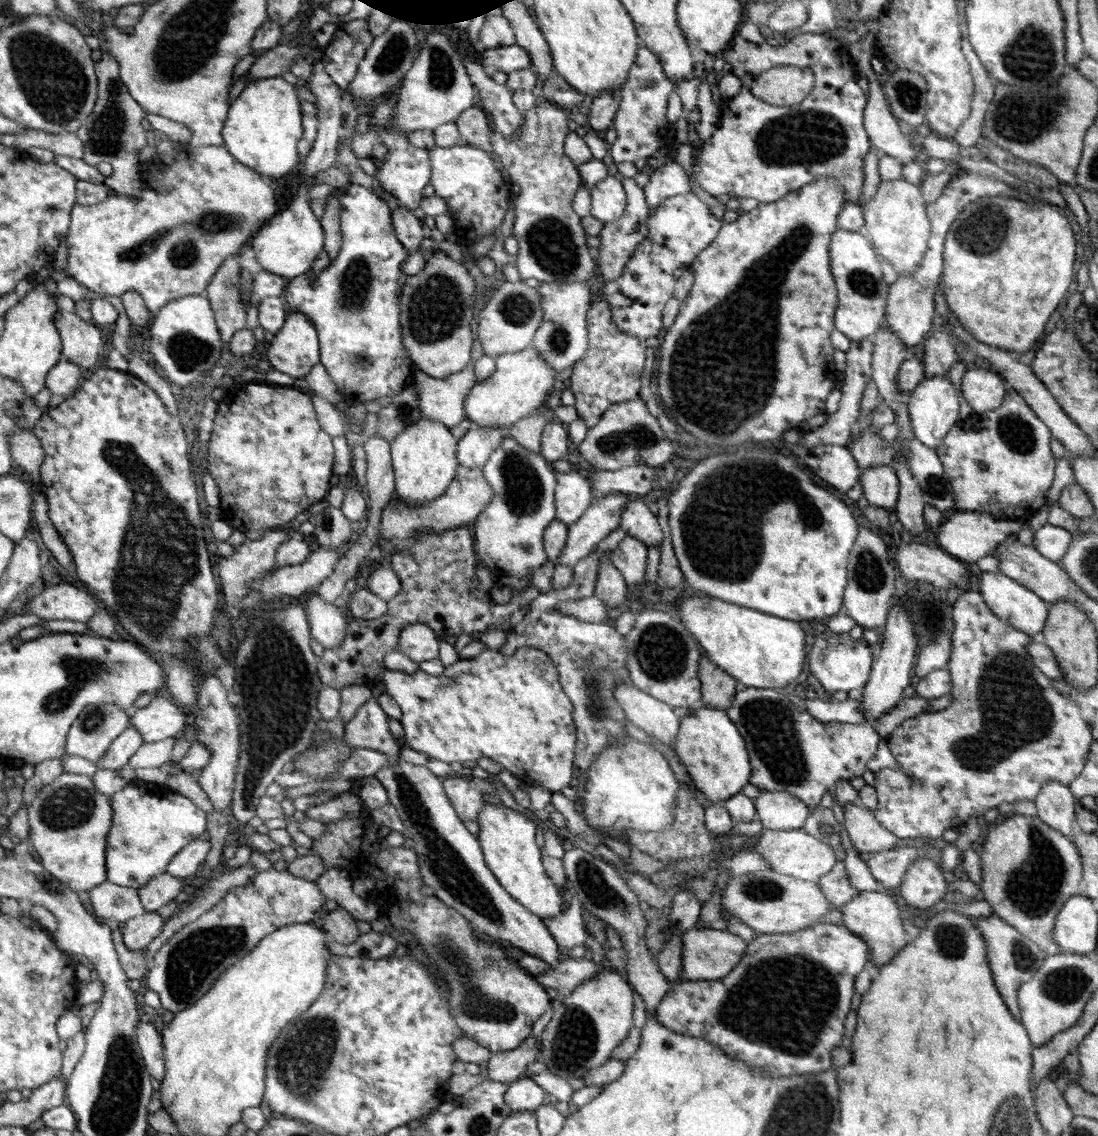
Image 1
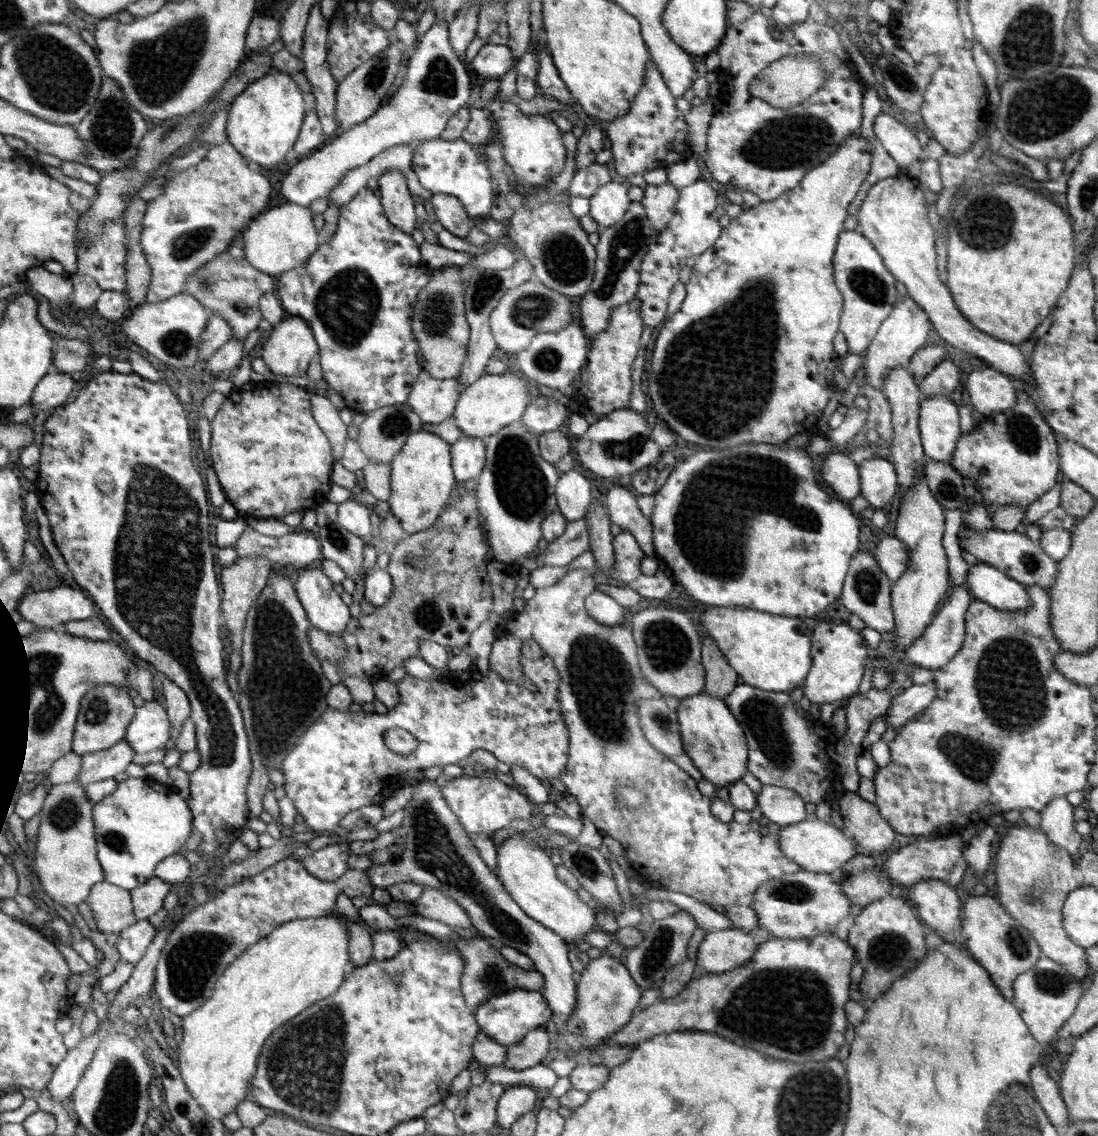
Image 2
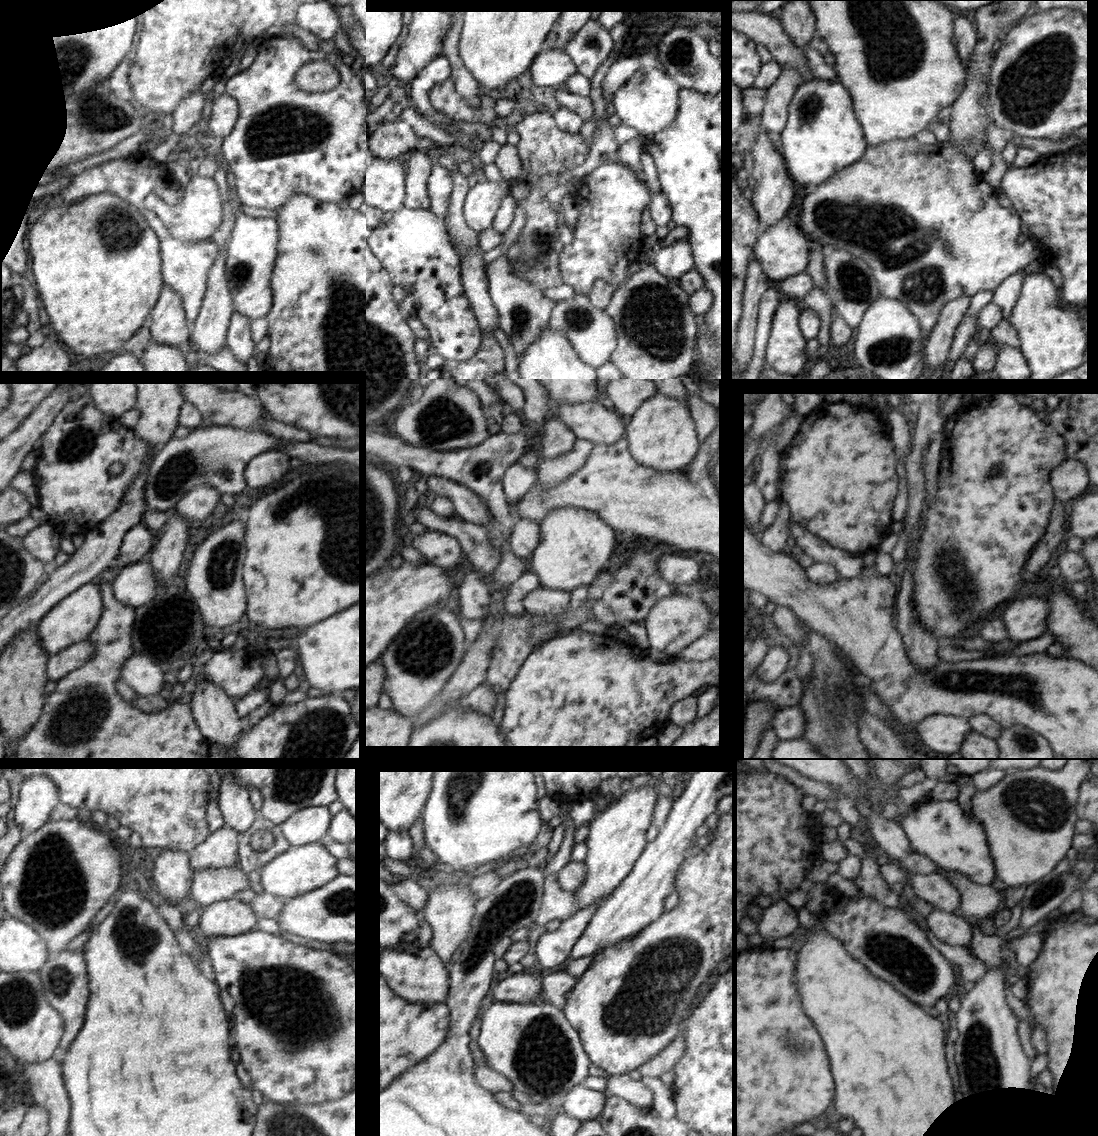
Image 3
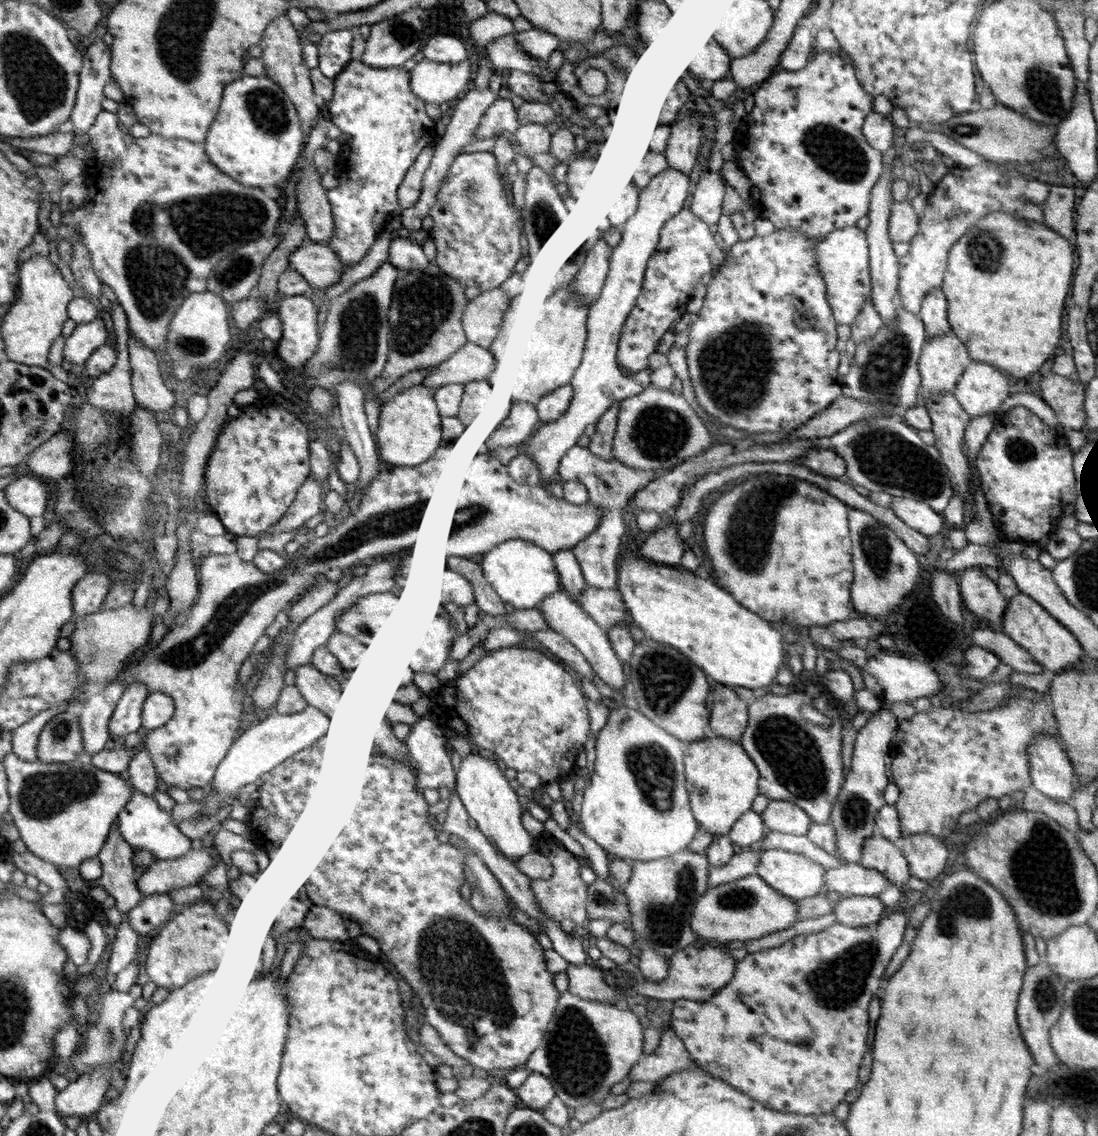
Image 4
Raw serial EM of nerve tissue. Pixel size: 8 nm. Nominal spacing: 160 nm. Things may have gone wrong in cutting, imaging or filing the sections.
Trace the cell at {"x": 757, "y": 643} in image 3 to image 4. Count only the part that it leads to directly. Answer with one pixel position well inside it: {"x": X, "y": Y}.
{"x": 352, "y": 655}

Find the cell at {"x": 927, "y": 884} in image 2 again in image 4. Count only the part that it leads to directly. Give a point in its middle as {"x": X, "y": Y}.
{"x": 925, "y": 855}

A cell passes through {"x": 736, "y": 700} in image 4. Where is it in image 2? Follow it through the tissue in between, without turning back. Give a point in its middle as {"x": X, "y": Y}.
{"x": 719, "y": 680}

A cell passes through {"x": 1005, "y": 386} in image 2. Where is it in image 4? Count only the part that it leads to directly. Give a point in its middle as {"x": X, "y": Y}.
{"x": 980, "y": 392}

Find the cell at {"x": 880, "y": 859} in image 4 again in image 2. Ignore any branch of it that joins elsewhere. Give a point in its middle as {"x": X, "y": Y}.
{"x": 861, "y": 818}

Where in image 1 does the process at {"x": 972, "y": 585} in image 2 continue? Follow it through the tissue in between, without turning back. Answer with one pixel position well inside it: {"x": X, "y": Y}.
{"x": 1016, "y": 606}

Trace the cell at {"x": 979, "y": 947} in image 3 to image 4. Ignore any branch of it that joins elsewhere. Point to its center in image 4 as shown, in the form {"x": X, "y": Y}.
{"x": 118, "y": 878}

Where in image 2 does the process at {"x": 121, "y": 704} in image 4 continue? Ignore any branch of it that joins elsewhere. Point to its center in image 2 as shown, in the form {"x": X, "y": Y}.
{"x": 109, "y": 763}

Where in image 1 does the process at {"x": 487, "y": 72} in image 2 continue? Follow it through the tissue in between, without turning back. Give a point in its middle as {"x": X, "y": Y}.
{"x": 507, "y": 59}

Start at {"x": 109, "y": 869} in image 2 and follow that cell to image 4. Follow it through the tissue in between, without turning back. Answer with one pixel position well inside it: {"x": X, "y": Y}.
{"x": 142, "y": 823}

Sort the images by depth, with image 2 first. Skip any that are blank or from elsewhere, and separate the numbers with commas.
2, 1, 3, 4

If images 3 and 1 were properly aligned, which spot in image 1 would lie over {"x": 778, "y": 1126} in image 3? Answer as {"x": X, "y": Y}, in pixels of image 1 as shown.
{"x": 324, "y": 1124}

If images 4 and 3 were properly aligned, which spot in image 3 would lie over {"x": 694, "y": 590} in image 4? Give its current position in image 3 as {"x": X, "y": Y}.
{"x": 396, "y": 575}

